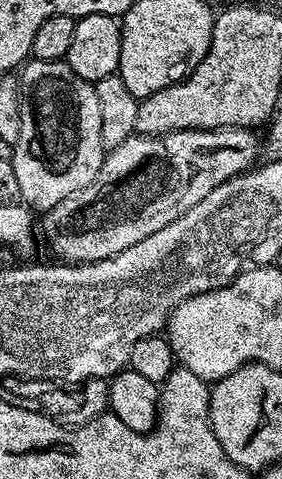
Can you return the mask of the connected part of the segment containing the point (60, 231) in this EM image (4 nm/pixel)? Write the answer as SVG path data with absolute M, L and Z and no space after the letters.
M231 128L228 130L174 130L170 134L139 134L135 133L134 137L124 140L124 144L120 144L120 148L109 151L102 159L102 167L96 176L96 180L92 180L92 184L88 184L88 188L80 188L80 192L72 192L72 196L68 196L64 200L60 200L60 204L56 204L51 210L45 211L40 218L40 230L46 233L46 242L54 249L55 259L61 260L66 264L85 264L87 262L99 262L105 258L116 256L120 252L124 252L124 248L132 248L132 244L140 244L140 240L144 240L148 236L152 236L156 232L160 232L160 228L164 228L168 224L172 224L180 216L184 216L184 212L188 212L192 208L196 208L196 204L200 204L200 200L204 200L204 196L208 196L208 192L212 192L212 188L216 188L220 184L224 184L229 178L237 178L239 174L251 169L255 165L254 157L260 154L260 138L258 138L253 129L250 128Z

